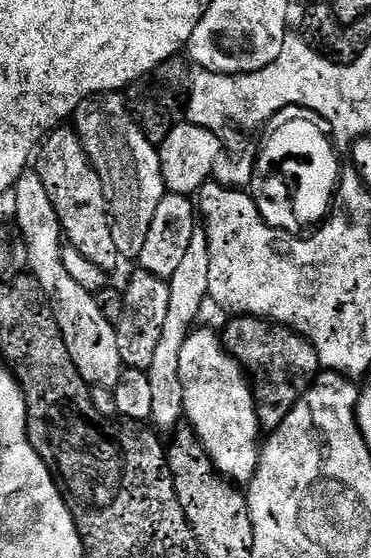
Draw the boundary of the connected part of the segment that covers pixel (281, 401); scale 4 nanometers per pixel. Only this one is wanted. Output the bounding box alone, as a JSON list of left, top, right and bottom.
[221,314,320,428]

